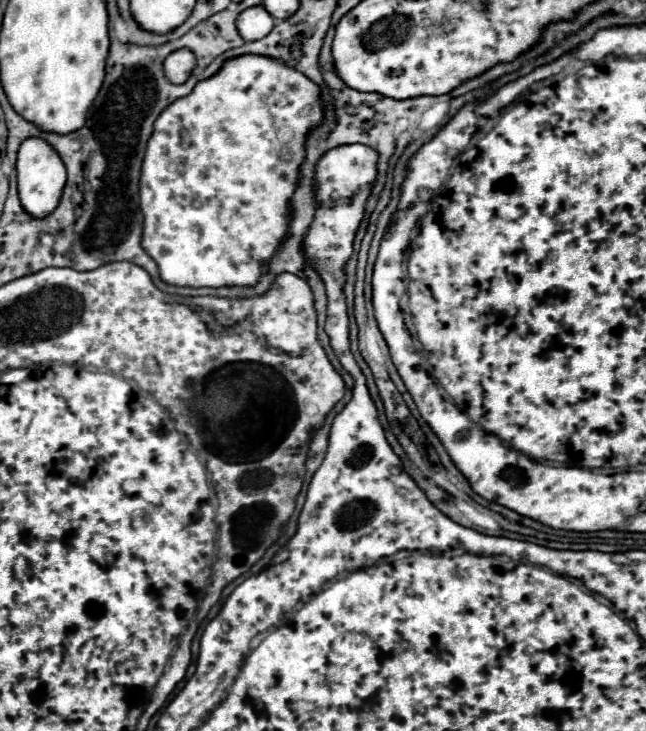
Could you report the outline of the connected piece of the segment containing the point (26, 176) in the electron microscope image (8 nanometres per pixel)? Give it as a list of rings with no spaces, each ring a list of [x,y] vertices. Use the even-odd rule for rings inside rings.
[[[35,137],[21,143],[21,149],[17,153],[17,189],[25,213],[29,213],[31,217],[47,217],[49,213],[53,213],[53,209],[59,205],[65,179],[65,165],[49,143]]]

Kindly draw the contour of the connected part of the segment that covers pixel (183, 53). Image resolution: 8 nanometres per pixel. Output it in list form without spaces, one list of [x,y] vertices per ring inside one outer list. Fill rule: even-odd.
[[[179,49],[179,51],[173,51],[167,59],[165,59],[165,77],[175,83],[175,85],[181,85],[189,79],[191,71],[195,67],[195,55],[189,51],[189,49]]]

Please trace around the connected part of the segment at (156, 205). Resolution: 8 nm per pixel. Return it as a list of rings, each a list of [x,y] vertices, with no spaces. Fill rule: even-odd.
[[[241,55],[235,59],[229,59],[221,71],[205,81],[199,81],[195,89],[177,101],[173,101],[155,121],[155,131],[147,143],[147,153],[143,159],[141,169],[141,181],[139,181],[139,195],[141,195],[141,211],[145,215],[143,225],[143,249],[155,259],[161,279],[171,285],[179,287],[223,287],[223,285],[255,285],[259,281],[259,275],[267,271],[267,263],[271,255],[275,253],[277,245],[287,233],[287,205],[293,197],[293,189],[297,187],[297,175],[299,165],[305,157],[305,135],[309,129],[317,127],[323,119],[323,107],[319,99],[319,87],[309,81],[303,73],[297,73],[295,69],[287,67],[285,63],[263,57],[263,55]],[[281,151],[291,151],[291,159],[281,159]]]

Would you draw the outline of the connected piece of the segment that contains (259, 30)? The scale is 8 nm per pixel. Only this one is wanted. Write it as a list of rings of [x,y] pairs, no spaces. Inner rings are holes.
[[[261,5],[245,9],[237,17],[237,31],[245,41],[263,39],[265,35],[271,33],[273,27],[275,27],[275,19]]]

